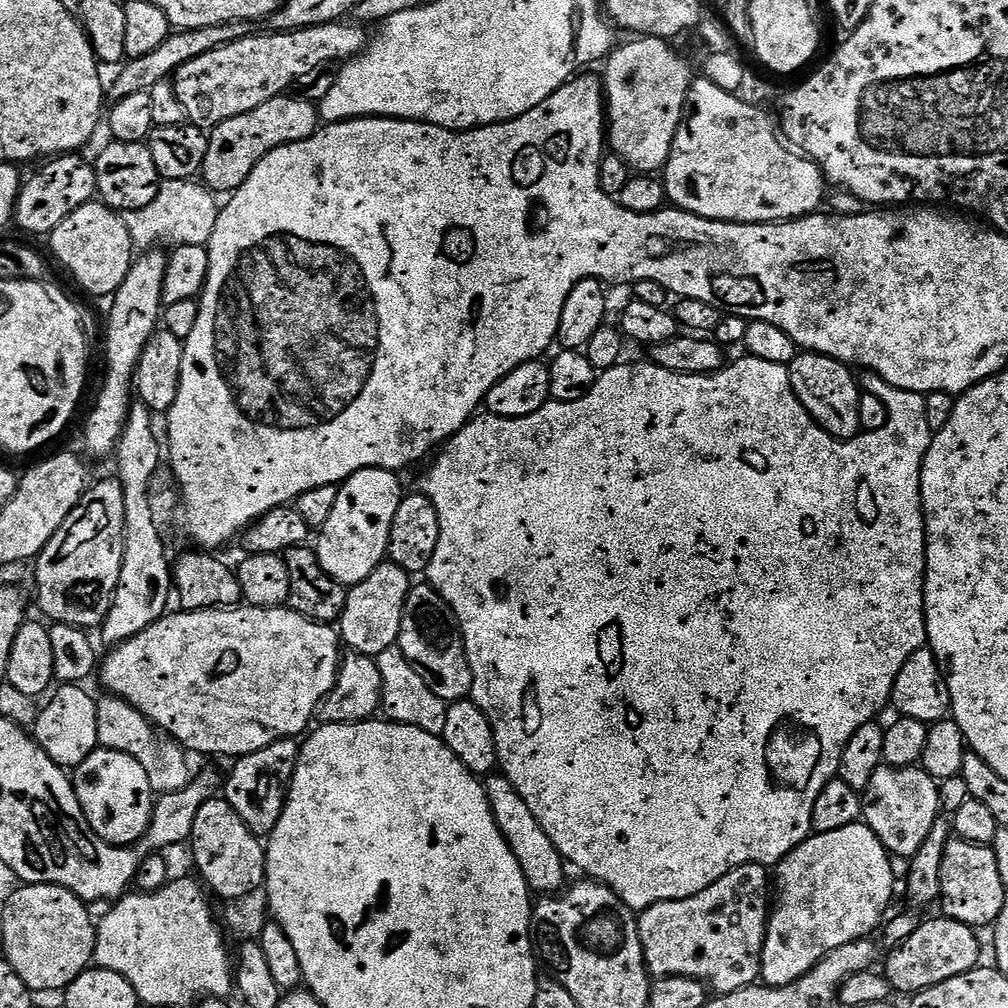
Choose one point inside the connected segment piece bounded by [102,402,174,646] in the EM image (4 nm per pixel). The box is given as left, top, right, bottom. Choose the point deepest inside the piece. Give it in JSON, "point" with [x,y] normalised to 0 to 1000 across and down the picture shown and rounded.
{"point":[139,595]}

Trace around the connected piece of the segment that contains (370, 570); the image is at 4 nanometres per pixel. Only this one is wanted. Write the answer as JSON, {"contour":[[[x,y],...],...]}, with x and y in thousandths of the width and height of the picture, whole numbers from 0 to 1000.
{"contour":[[[364,464],[355,466],[347,475],[335,483],[335,498],[331,498],[331,506],[327,514],[323,514],[321,523],[316,525],[317,532],[312,536],[312,547],[319,565],[327,569],[342,581],[348,581],[367,573],[376,560],[382,559],[387,538],[387,522],[391,518],[391,510],[395,510],[395,502],[401,496],[403,485],[397,481],[397,476],[392,467],[387,464]]]}

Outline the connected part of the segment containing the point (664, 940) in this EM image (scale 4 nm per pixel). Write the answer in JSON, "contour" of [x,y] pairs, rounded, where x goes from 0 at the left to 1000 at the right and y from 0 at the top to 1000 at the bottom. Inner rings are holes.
{"contour":[[[757,857],[726,861],[700,883],[676,893],[653,895],[634,906],[639,953],[648,969],[684,968],[702,977],[707,985],[719,988],[754,972],[756,942],[762,926],[764,908],[764,865]]]}

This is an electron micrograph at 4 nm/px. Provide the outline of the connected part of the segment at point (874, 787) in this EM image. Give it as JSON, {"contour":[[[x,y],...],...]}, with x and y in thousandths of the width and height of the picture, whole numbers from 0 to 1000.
{"contour":[[[916,761],[867,764],[863,780],[855,788],[855,813],[886,850],[904,851],[919,834],[924,819],[934,809],[933,783]]]}

